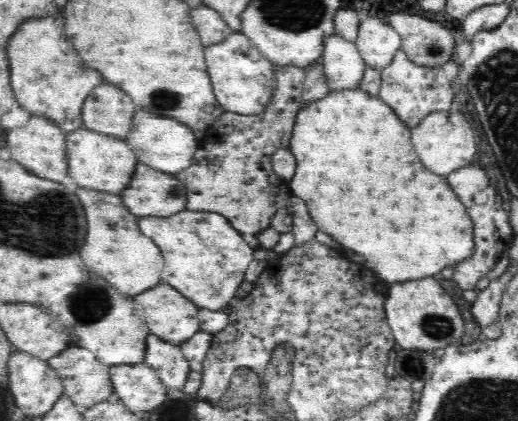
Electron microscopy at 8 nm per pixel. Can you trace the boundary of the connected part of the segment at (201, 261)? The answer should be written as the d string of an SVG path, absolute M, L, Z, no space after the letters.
M184 209L169 217L138 217L138 226L161 250L165 267L161 279L199 308L216 312L227 307L253 261L254 249L224 215Z

